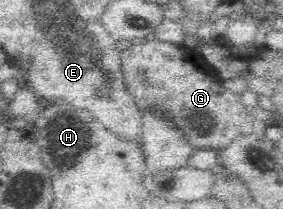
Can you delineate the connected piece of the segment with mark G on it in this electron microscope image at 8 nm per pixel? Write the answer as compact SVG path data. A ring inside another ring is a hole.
M153 37L140 38L121 53L121 67L125 67L125 79L129 79L129 91L133 91L135 99L143 101L159 101L171 114L177 128L185 134L185 138L196 149L213 148L222 150L231 145L241 134L249 134L253 129L256 116L243 105L241 95L222 86L222 78L218 71L211 67L196 47L167 43Z

